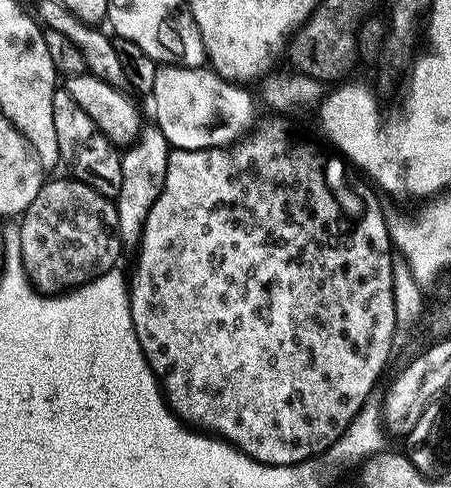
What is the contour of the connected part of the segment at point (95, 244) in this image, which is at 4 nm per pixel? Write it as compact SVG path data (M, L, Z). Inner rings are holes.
M67 177L67 179L50 179L43 182L36 201L20 216L22 224L16 227L20 241L20 257L31 285L44 295L59 295L83 287L92 279L99 279L104 273L119 266L118 258L122 255L124 244L118 235L118 208L115 200L96 193L87 183Z

